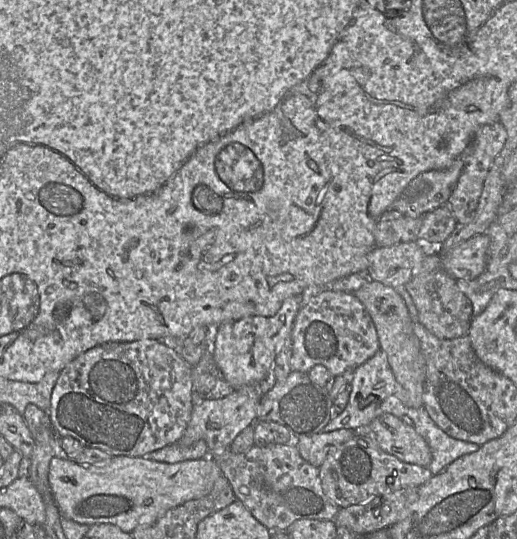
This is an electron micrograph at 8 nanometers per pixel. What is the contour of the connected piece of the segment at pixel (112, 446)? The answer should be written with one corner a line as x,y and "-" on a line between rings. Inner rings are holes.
144,339
95,346
77,356
59,372
48,415
58,436
72,437
84,447
102,450
112,457
143,457
176,443
184,434
193,410
192,366
161,340

